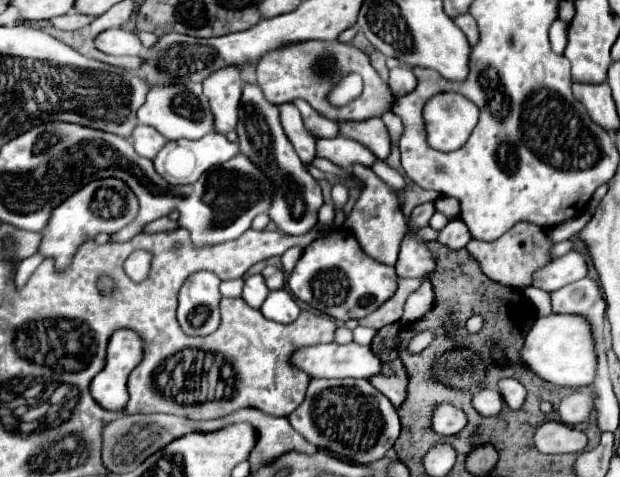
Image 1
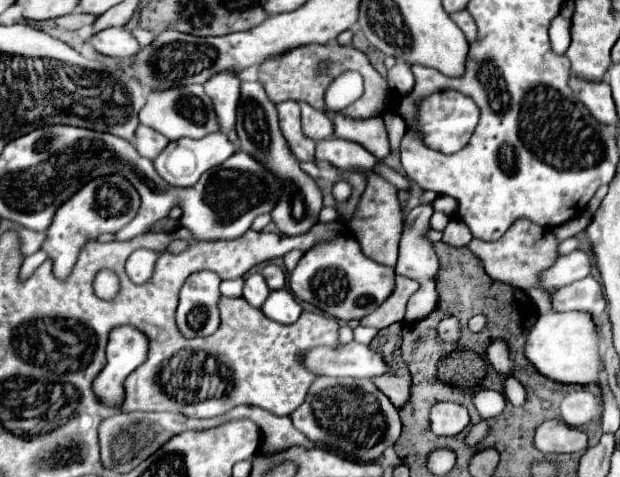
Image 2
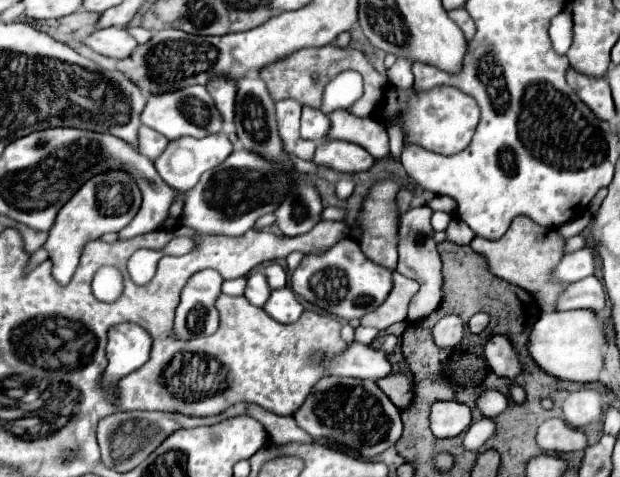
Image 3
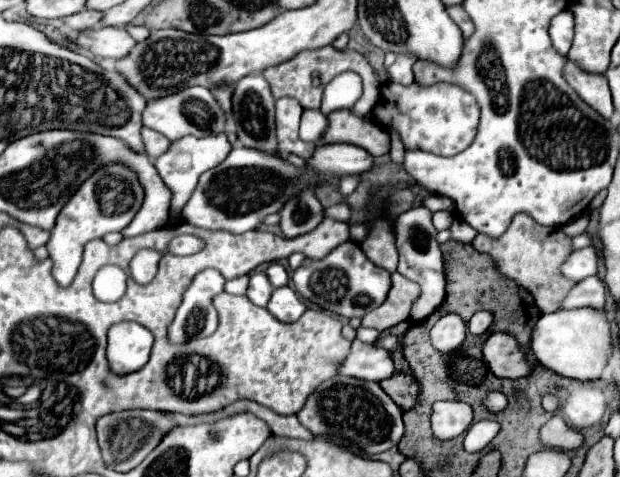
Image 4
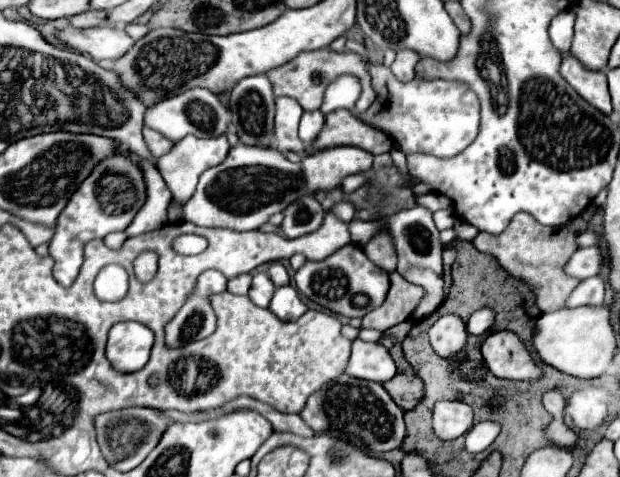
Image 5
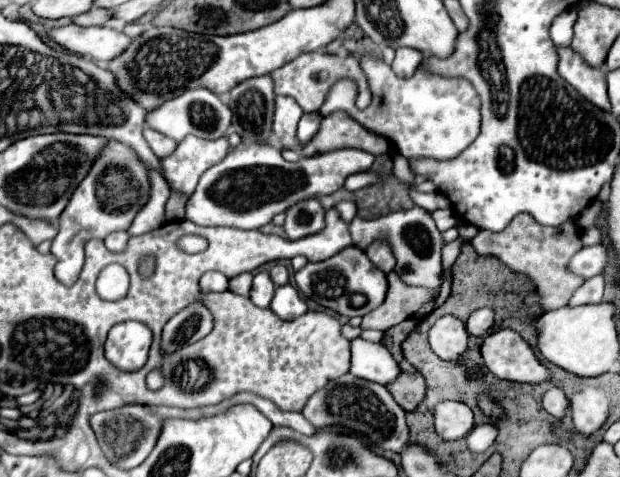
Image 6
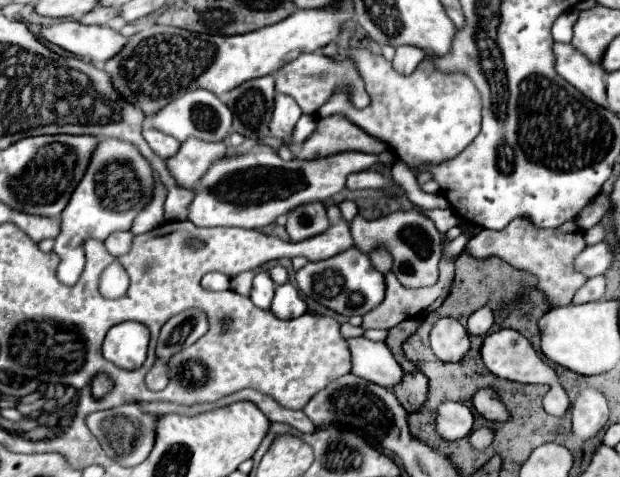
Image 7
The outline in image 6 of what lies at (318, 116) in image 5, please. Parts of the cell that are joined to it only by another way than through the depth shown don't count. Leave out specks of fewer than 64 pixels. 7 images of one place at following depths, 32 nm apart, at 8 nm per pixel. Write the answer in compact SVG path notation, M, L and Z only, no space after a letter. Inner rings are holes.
M318 112L314 114L304 114L298 122L298 132L296 132L296 138L304 144L306 140L310 140L314 136L314 132L320 128L320 120L322 116Z

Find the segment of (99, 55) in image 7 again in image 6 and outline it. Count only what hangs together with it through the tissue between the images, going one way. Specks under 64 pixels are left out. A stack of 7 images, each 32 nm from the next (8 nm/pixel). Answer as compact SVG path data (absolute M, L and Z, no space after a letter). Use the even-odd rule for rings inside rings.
M66 24L66 26L58 26L48 30L48 36L64 46L66 50L90 58L94 62L100 60L112 60L116 56L120 56L120 52L124 52L124 48L128 48L130 38L126 34L122 34L120 30L108 28L108 26L78 26L78 24Z

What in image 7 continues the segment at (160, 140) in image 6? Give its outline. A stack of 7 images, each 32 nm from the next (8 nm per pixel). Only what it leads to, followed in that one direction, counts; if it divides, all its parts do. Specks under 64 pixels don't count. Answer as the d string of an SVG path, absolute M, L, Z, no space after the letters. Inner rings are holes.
M144 128L142 136L148 142L148 146L154 150L154 154L158 154L160 158L170 158L180 148L180 142L176 142L172 136L164 132L158 132L156 128Z

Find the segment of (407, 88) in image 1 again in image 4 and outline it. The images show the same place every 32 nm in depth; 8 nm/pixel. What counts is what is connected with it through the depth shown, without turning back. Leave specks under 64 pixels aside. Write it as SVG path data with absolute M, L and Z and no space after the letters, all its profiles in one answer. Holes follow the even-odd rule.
M396 56L396 62L388 68L392 80L400 82L400 84L412 84L414 82L414 74L412 74L412 66L414 66L416 58L414 56Z

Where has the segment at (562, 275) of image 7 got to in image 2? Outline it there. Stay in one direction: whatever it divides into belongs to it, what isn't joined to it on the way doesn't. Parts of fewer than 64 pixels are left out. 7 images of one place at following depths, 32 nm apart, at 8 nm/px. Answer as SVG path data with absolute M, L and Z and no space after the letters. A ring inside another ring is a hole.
M520 218L496 242L484 242L484 240L474 238L470 242L470 250L484 262L484 268L492 278L506 282L506 284L512 284L512 286L522 288L522 290L542 288L544 292L548 292L548 296L552 300L552 292L556 292L556 290L544 288L540 284L540 276L558 260L558 244L560 244L560 240L554 236L552 230L540 228L538 224Z

